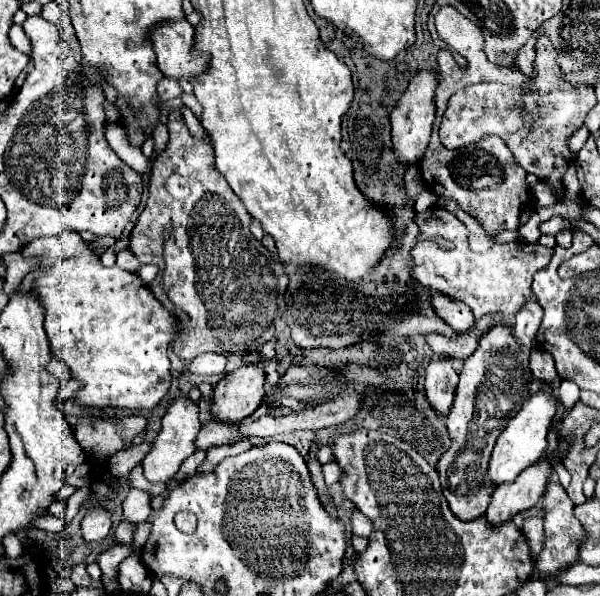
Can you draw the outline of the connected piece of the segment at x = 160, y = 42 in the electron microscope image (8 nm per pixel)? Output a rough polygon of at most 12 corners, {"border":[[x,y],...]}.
{"border":[[182,18],[150,32],[168,78],[202,74],[208,54],[194,54],[194,26]]}

